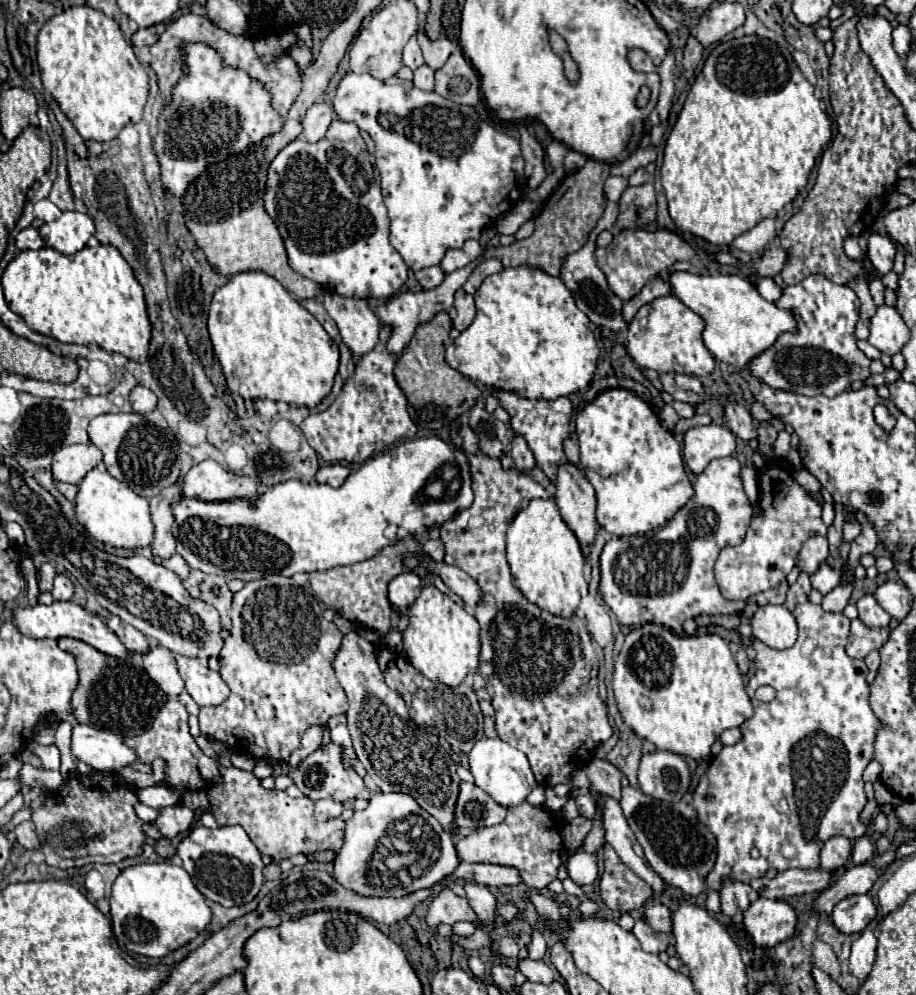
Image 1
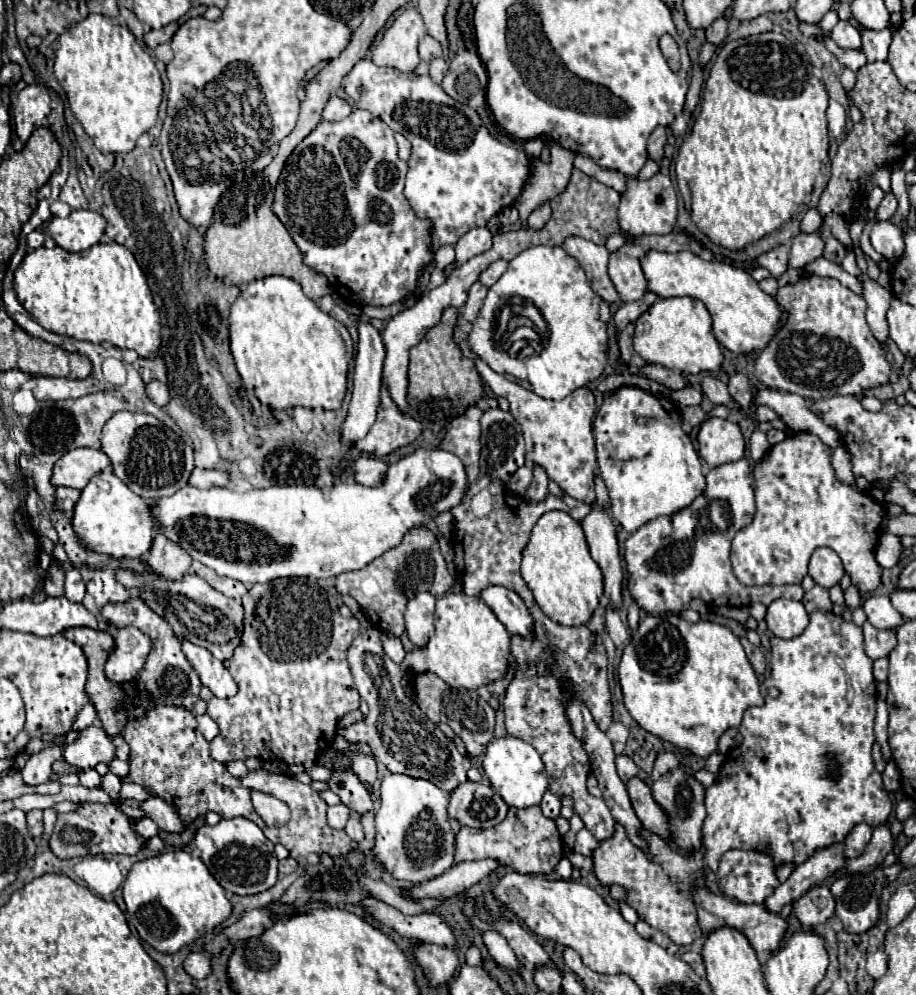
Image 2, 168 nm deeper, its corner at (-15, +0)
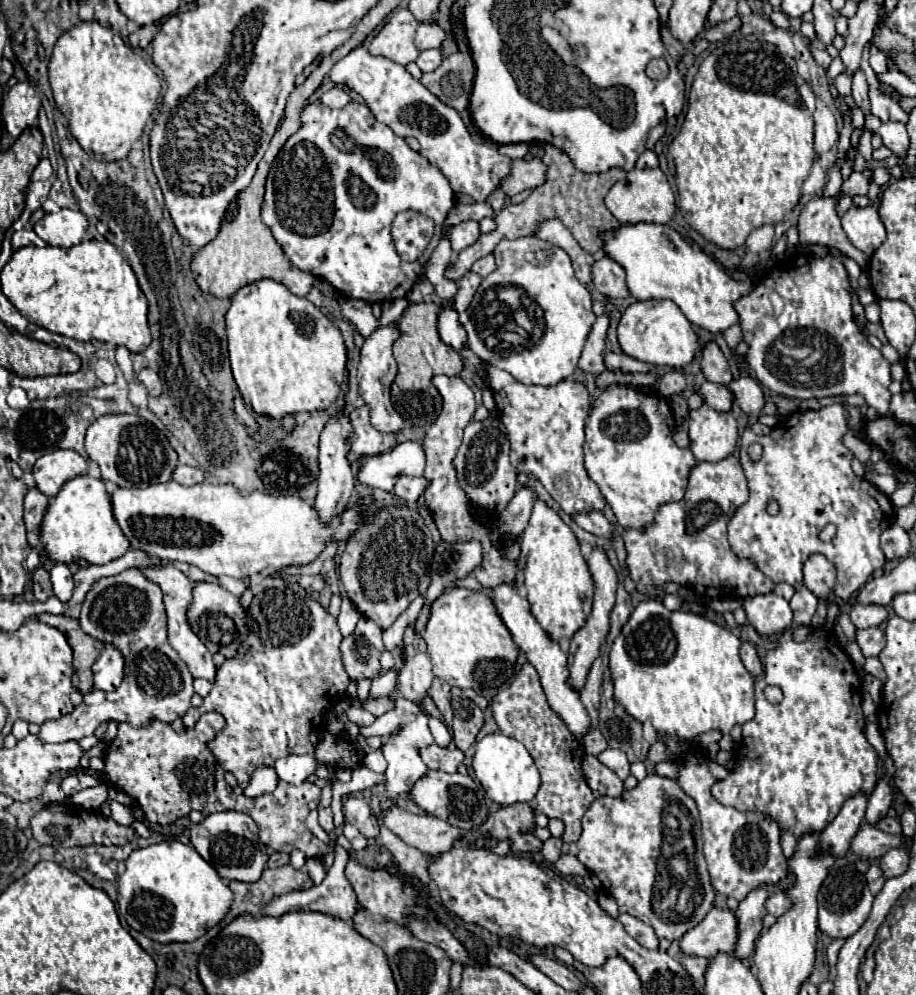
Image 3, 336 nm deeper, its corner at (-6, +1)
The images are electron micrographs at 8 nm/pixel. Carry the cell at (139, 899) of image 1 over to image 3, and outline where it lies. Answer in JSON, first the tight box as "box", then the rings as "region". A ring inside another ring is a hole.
{"box":[119,841,233,943],"region":[[[165,841],[155,843],[145,849],[135,849],[125,861],[125,873],[119,877],[119,913],[125,917],[129,927],[137,929],[139,933],[155,939],[159,943],[171,941],[195,941],[213,925],[217,925],[233,903],[233,893],[227,883],[219,877],[215,867],[211,867],[191,845],[181,841]]]}

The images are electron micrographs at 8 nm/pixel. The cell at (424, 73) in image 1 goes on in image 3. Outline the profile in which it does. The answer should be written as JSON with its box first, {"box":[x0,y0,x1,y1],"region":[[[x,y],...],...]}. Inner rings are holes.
{"box":[417,49,443,73],"region":[[[427,49],[427,51],[421,51],[419,59],[417,59],[417,65],[423,73],[429,73],[429,71],[435,71],[443,61],[443,55],[439,49]]]}

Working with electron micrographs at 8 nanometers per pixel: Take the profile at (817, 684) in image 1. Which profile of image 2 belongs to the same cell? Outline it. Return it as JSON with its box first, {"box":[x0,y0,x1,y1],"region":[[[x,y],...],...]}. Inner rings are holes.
{"box":[702,610,892,872],"region":[[[816,610],[810,614],[810,624],[804,630],[804,634],[800,634],[796,640],[780,640],[776,636],[770,638],[770,646],[772,646],[772,658],[770,658],[770,684],[778,688],[780,696],[772,698],[766,696],[766,704],[760,708],[748,708],[748,712],[744,712],[744,720],[740,724],[740,734],[742,734],[742,744],[732,748],[726,754],[726,760],[720,768],[718,780],[706,788],[706,820],[702,826],[702,838],[704,838],[704,850],[706,850],[706,862],[708,868],[712,872],[718,870],[720,858],[728,852],[728,850],[756,850],[762,854],[768,854],[774,860],[774,866],[784,866],[788,862],[792,864],[802,864],[804,860],[808,860],[814,852],[828,848],[836,842],[842,842],[844,836],[860,822],[874,826],[880,826],[888,820],[890,812],[892,812],[892,802],[888,792],[882,786],[882,776],[874,766],[874,758],[872,758],[872,746],[876,742],[874,738],[874,718],[876,718],[876,680],[872,674],[872,666],[874,662],[866,656],[864,652],[864,634],[862,628],[856,626],[854,622],[846,622],[840,614],[834,612],[822,612]],[[796,840],[802,840],[804,852],[794,852],[792,844]]]}

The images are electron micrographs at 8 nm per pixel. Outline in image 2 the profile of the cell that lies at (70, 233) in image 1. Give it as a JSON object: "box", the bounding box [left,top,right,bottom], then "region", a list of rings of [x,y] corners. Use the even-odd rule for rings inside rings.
{"box":[46,210,106,252],"region":[[[72,210],[68,218],[54,218],[46,232],[66,252],[82,252],[94,246],[106,230],[106,218],[94,210]]]}

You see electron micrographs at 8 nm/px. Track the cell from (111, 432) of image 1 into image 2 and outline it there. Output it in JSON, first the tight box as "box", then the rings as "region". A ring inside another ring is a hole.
{"box":[102,412,194,500],"region":[[[116,412],[102,428],[102,450],[112,460],[114,474],[144,500],[164,498],[188,486],[194,470],[192,448],[158,418],[144,412]]]}

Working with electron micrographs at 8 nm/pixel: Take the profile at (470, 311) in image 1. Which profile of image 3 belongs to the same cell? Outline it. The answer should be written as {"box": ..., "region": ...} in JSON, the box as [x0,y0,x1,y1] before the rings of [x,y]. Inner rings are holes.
{"box":[455,271,481,313],"region":[[[467,271],[467,273],[457,281],[459,291],[457,291],[457,297],[455,297],[455,309],[457,309],[459,313],[469,307],[469,303],[471,303],[471,299],[473,299],[475,291],[477,291],[477,287],[479,287],[479,283],[481,283],[481,277],[475,275],[473,271]]]}

